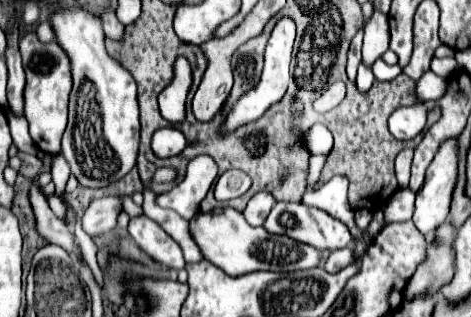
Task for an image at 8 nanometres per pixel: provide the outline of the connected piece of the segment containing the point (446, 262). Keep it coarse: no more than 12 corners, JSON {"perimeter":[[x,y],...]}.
{"perimeter":[[453,226],[435,232],[437,246],[407,284],[407,300],[437,292],[453,276]]}

